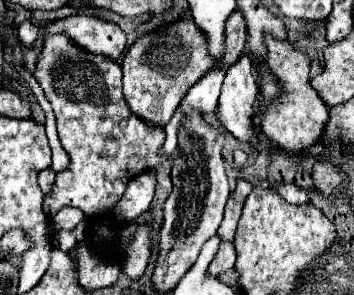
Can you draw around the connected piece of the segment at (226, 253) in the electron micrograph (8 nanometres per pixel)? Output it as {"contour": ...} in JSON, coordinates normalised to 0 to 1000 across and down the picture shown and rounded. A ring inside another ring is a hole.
{"contour":[[[627,817],[621,837],[616,837],[616,858],[605,864],[599,892],[593,892],[593,925],[599,932],[627,932],[633,919],[655,912],[667,892],[667,851],[661,851],[661,831],[650,817]]]}

